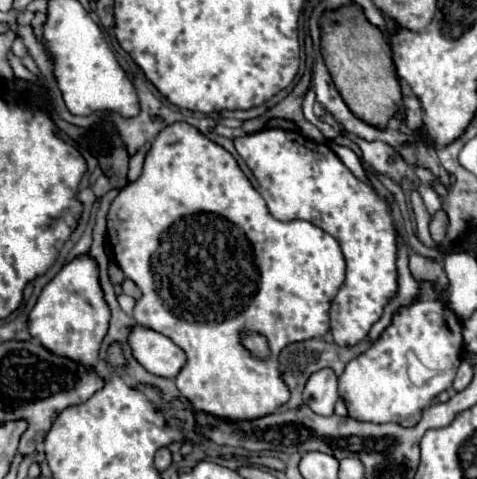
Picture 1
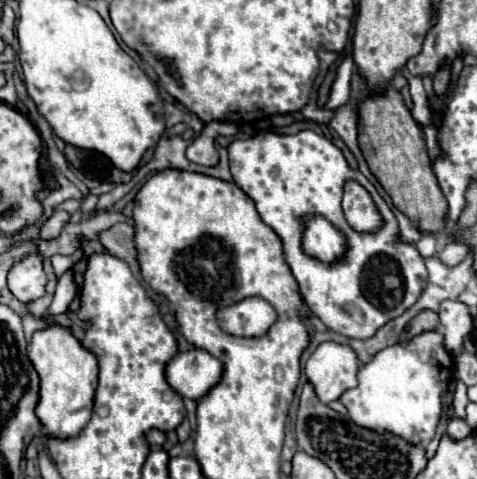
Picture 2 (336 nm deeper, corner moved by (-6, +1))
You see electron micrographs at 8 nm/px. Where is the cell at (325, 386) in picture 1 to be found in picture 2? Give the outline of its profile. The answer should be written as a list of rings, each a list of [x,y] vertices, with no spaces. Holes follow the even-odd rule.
[[[322,343],[308,359],[304,371],[322,403],[336,401],[346,389],[356,387],[360,363],[356,353],[340,343]]]

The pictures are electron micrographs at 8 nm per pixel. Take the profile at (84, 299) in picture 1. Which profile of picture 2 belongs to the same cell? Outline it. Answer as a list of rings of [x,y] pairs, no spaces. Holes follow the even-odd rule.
[[[58,323],[34,331],[28,345],[30,361],[40,375],[40,401],[36,405],[38,419],[54,437],[76,437],[88,423],[98,385],[98,359],[74,337],[74,333]]]

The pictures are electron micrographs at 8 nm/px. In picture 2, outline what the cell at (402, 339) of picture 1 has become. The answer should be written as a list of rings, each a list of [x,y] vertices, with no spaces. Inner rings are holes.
[[[430,329],[412,337],[404,347],[386,347],[358,369],[358,385],[342,393],[348,417],[366,429],[390,431],[406,441],[426,443],[434,437],[442,411],[442,393],[452,377],[454,357],[444,347],[444,335]]]

